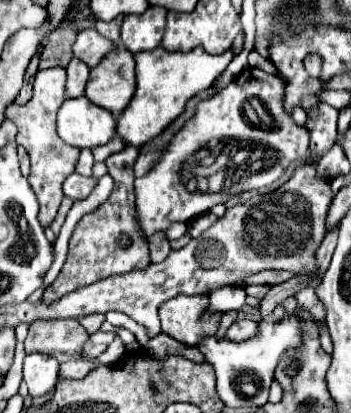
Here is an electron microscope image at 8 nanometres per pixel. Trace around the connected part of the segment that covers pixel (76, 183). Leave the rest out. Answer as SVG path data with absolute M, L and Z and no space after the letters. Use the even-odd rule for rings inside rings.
M71 173L65 181L63 181L63 193L67 197L71 197L73 201L81 201L87 199L89 193L95 189L97 179L93 177L81 177L79 173Z

